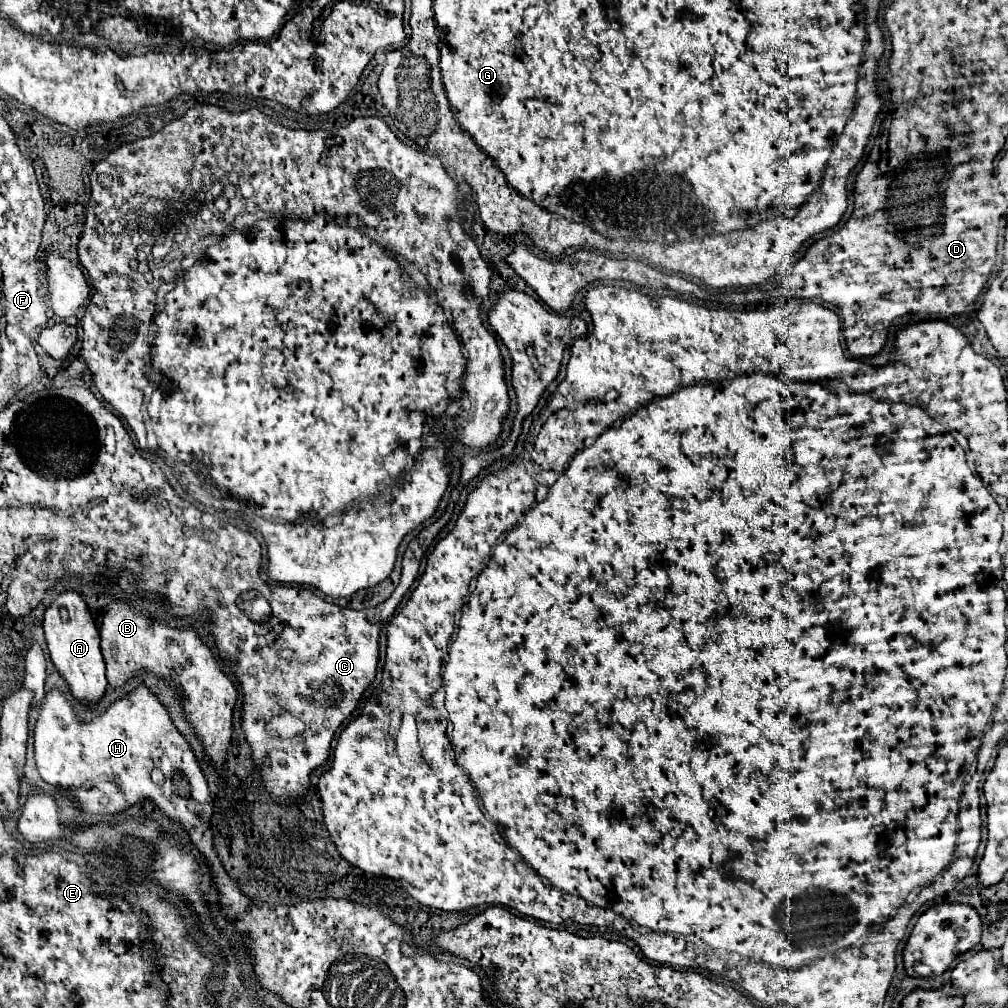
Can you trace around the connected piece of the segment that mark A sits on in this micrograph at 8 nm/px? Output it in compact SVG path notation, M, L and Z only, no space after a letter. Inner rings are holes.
M66 589L62 591L44 611L44 635L46 635L46 643L48 643L48 651L50 657L56 665L56 669L60 671L60 675L66 679L66 683L70 685L70 691L76 699L80 701L88 701L94 703L98 701L106 687L106 667L104 667L104 659L100 653L100 633L98 627L94 625L94 619L88 611L88 605L84 603L82 595L74 589ZM62 609L68 611L68 621L62 619Z

